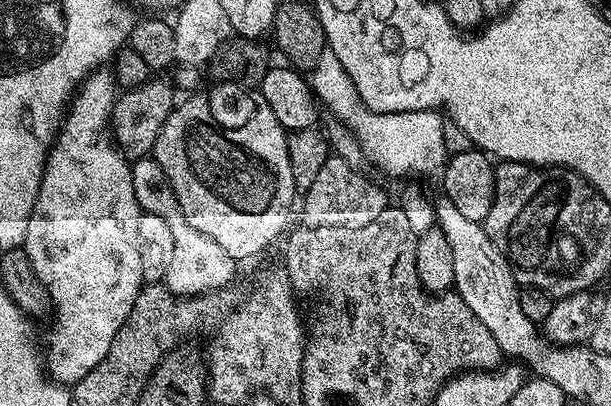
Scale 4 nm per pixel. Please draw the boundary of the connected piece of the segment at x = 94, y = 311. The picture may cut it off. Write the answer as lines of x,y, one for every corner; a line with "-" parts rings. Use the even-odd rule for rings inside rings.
107,68
92,70
71,95
47,156
47,168
43,171
41,188
21,247
51,297
55,323
47,334
47,346
45,342
45,366
50,377
60,384
81,381
105,360
113,336
117,336
121,324
125,324
133,300
137,300
145,285
141,272
141,244
137,244
137,220
141,211
133,192
131,162
112,141
109,129
116,101
115,75

